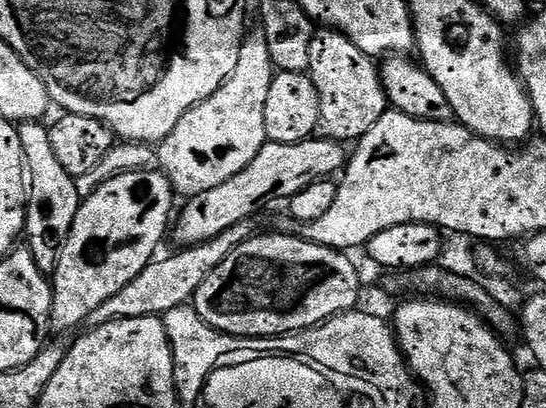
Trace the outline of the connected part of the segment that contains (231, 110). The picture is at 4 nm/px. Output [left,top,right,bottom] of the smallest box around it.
[156,34,275,198]

